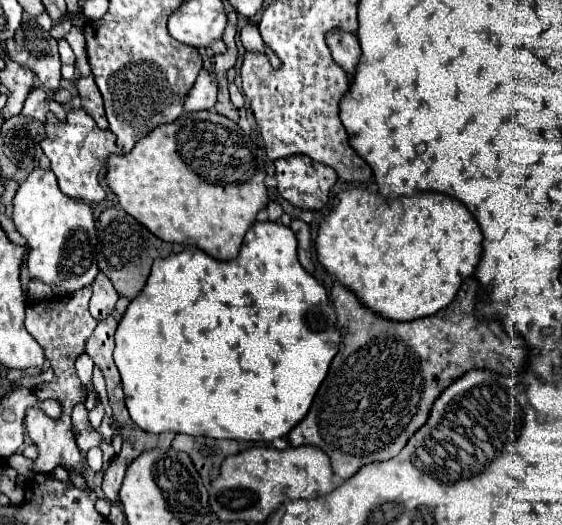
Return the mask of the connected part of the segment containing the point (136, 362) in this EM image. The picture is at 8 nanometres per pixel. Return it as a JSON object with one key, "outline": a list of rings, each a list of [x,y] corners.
{"outline":[[[255,222],[253,228],[245,234],[239,256],[231,262],[219,262],[203,254],[193,246],[185,248],[179,254],[171,254],[167,258],[159,258],[153,262],[153,270],[143,292],[131,300],[123,320],[115,332],[115,364],[119,368],[123,390],[129,410],[133,410],[133,422],[151,434],[161,432],[181,432],[191,436],[209,436],[209,438],[233,438],[233,440],[249,440],[249,442],[273,442],[275,438],[287,436],[301,418],[309,412],[309,406],[327,376],[329,364],[335,358],[341,344],[341,330],[337,328],[337,314],[327,296],[327,290],[299,264],[297,258],[297,236],[289,226],[281,222]]]}

